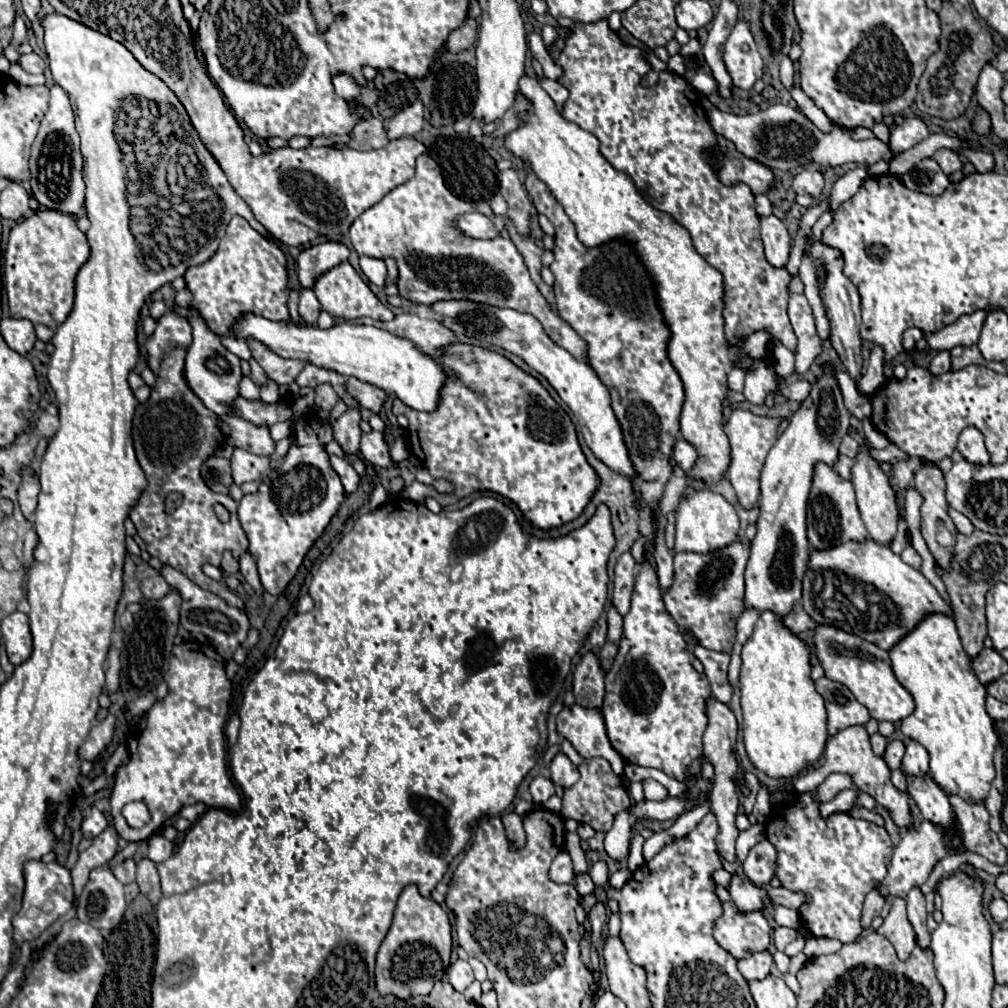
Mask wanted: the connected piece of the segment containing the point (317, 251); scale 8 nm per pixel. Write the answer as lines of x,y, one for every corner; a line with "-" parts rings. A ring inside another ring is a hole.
323,242
309,250
303,250
297,258
297,272
301,288
313,288
317,282
317,276
321,272
327,272
329,268
335,268
337,264
345,262
349,258
347,246
339,242

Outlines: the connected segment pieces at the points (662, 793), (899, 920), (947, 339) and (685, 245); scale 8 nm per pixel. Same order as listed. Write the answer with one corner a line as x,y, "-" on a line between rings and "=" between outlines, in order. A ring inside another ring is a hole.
645,780
643,782
643,790
645,790
645,798
647,800
665,800
669,796
667,788
663,788
659,782
655,780
=
891,898
891,904
893,904
891,912
883,920
883,924
877,932
883,934
893,944
899,960
907,960
915,948
915,932
907,920
905,900
903,898
=
977,310
973,314
961,316
955,324
945,326
943,330
939,330
935,334
929,334
927,336
927,346
931,350
941,352
941,350
951,350
955,346
971,346
971,344
977,344
981,326
985,322
985,316
987,316
985,310
=
523,76
519,84
519,94
531,100
531,108
519,116
521,126
513,130
505,138
505,146
519,156
521,160
529,162
533,172
549,186
553,196
559,200
559,204
565,208
565,214
571,218
571,222
577,228
577,236
585,246
599,246
613,238
625,238
635,244
637,254
641,256
645,268
651,272
653,280
657,282
657,298
659,306
663,308
665,320
671,328
671,340
669,340
669,360
679,372
683,386
685,386
685,404
681,410
681,436
695,446
699,458
697,464
691,468
689,476
695,480
701,480
705,486
715,486
729,468
729,440
723,432
723,398
727,394
727,374
735,364
735,358
741,354
739,346
729,346
729,342
723,336
723,278
721,274
705,262
703,256
697,254
697,250
691,244
689,232
679,226
669,214
657,212
651,208
643,196
633,186
631,178
619,170
615,170
599,152
599,140
591,134
581,130
577,124
567,122
555,108
555,102
549,98
549,94
541,88
539,80
533,76

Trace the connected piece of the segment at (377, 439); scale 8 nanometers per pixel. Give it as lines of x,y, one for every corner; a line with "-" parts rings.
369,430
369,432
363,432
361,436
361,446
359,446
359,452
365,460
369,460
371,464
375,466
381,466
381,468
389,468
393,464
391,456
389,456
389,448
383,440
383,434
377,432
377,430

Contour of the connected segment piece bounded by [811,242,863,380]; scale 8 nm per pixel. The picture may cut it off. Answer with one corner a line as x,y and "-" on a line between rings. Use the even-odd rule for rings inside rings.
813,242
811,256
815,258
817,266
823,266
827,270
827,278
819,282
819,294
823,300
823,306
827,310
827,316
831,320
831,342
837,354
841,356
847,372
853,380
861,376
861,336
859,336
859,324
861,324
861,308
859,308
859,292
857,288
847,280
843,270
843,258
835,248
829,248
821,242

